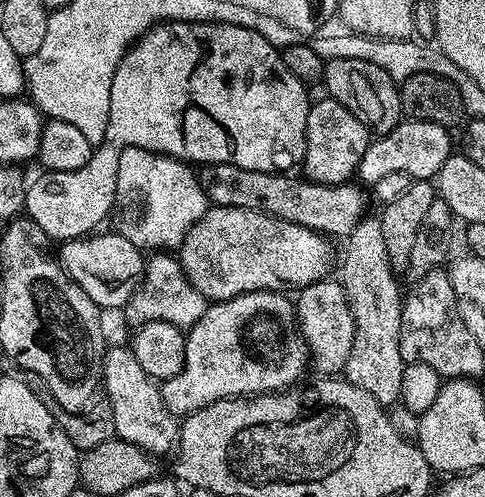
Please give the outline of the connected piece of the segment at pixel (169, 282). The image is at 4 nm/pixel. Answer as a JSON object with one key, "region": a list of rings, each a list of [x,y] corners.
{"region":[[[155,252],[146,259],[143,268],[143,281],[140,282],[135,295],[129,299],[123,307],[122,317],[127,317],[131,328],[138,328],[150,322],[168,322],[180,328],[189,328],[201,320],[201,316],[207,311],[208,301],[201,292],[197,292],[189,284],[185,272],[181,268],[178,257],[167,252]]]}

